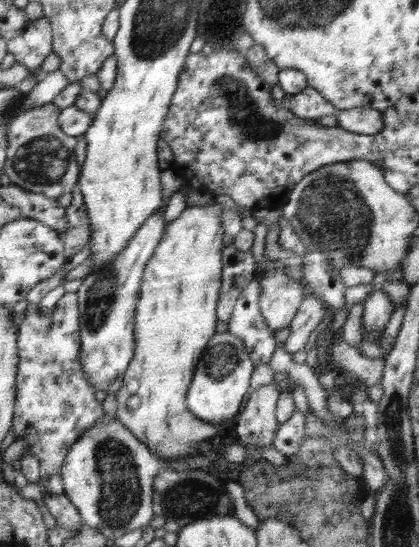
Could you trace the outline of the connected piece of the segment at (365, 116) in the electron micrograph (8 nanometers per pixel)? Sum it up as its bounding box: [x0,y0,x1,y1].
[336,107,384,135]

